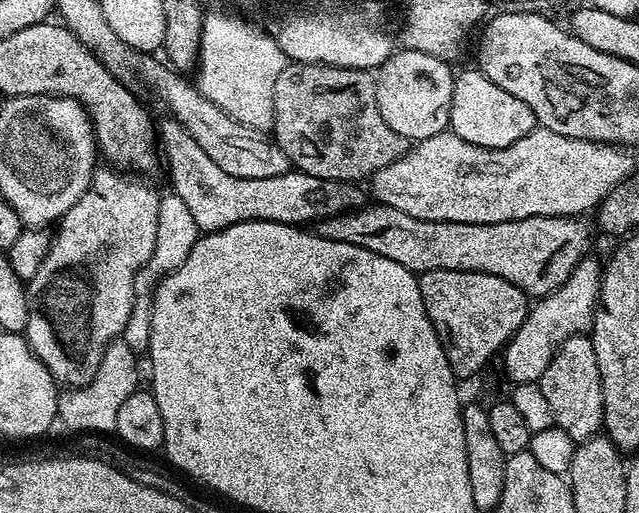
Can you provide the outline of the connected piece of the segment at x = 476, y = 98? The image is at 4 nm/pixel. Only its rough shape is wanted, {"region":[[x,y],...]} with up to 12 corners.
{"region":[[479,70],[455,77],[448,123],[479,148],[538,126],[522,98]]}

